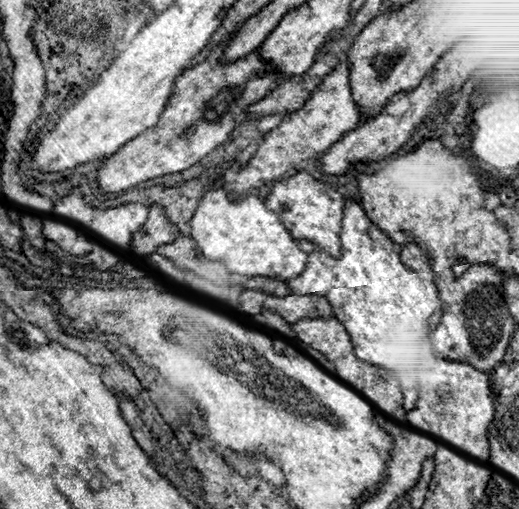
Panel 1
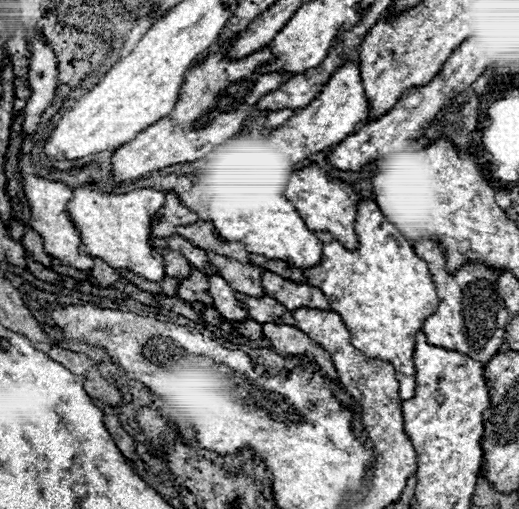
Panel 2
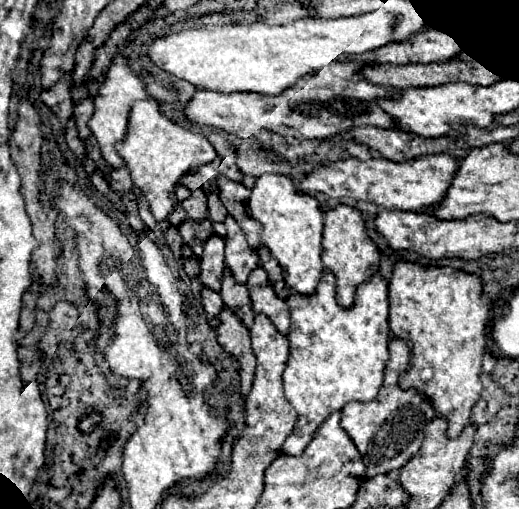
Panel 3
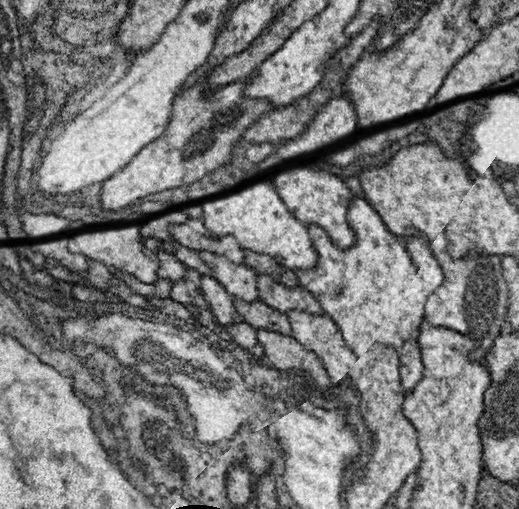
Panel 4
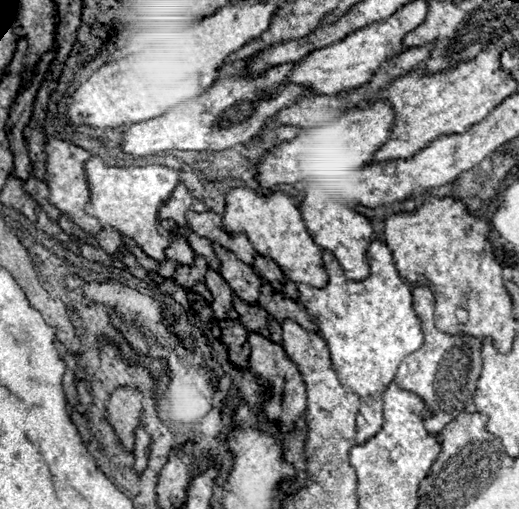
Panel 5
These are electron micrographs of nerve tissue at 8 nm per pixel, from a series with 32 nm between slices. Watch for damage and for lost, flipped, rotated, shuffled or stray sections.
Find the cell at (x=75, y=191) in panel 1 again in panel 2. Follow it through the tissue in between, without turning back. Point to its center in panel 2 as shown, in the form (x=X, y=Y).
(x=117, y=228)

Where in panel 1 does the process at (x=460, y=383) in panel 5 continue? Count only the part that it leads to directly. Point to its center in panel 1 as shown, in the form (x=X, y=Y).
(x=475, y=304)

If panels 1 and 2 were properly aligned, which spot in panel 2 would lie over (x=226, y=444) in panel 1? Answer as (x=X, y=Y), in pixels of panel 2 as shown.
(x=212, y=453)

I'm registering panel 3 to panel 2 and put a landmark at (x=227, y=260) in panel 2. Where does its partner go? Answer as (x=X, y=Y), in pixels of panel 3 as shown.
(x=238, y=230)

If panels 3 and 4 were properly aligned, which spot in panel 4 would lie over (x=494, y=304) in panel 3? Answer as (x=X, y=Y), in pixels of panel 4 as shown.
(x=462, y=151)

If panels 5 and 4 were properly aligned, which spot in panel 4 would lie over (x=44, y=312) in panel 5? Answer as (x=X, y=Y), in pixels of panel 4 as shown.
(x=55, y=365)

